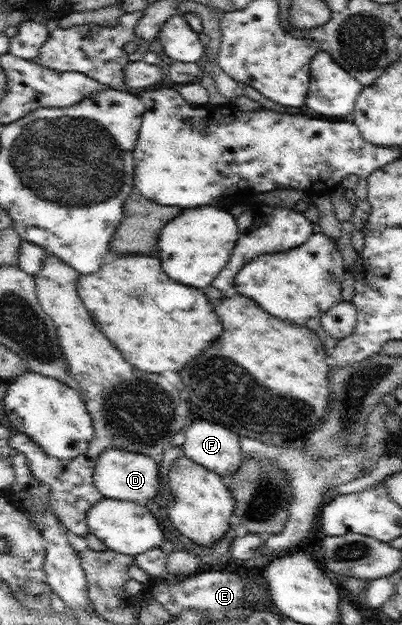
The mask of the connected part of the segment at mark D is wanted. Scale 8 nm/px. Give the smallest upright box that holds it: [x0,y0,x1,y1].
[93,446,161,504]

